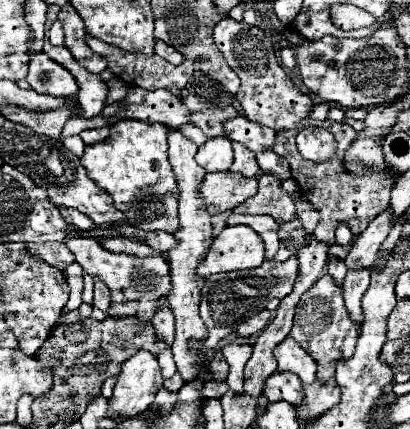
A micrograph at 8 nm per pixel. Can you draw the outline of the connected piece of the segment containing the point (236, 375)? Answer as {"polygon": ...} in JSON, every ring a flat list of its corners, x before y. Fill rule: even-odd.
{"polygon":[[229,342,223,346,223,356,229,362,229,376,227,386,233,392,243,392,243,368,251,356,251,344,247,342]]}

